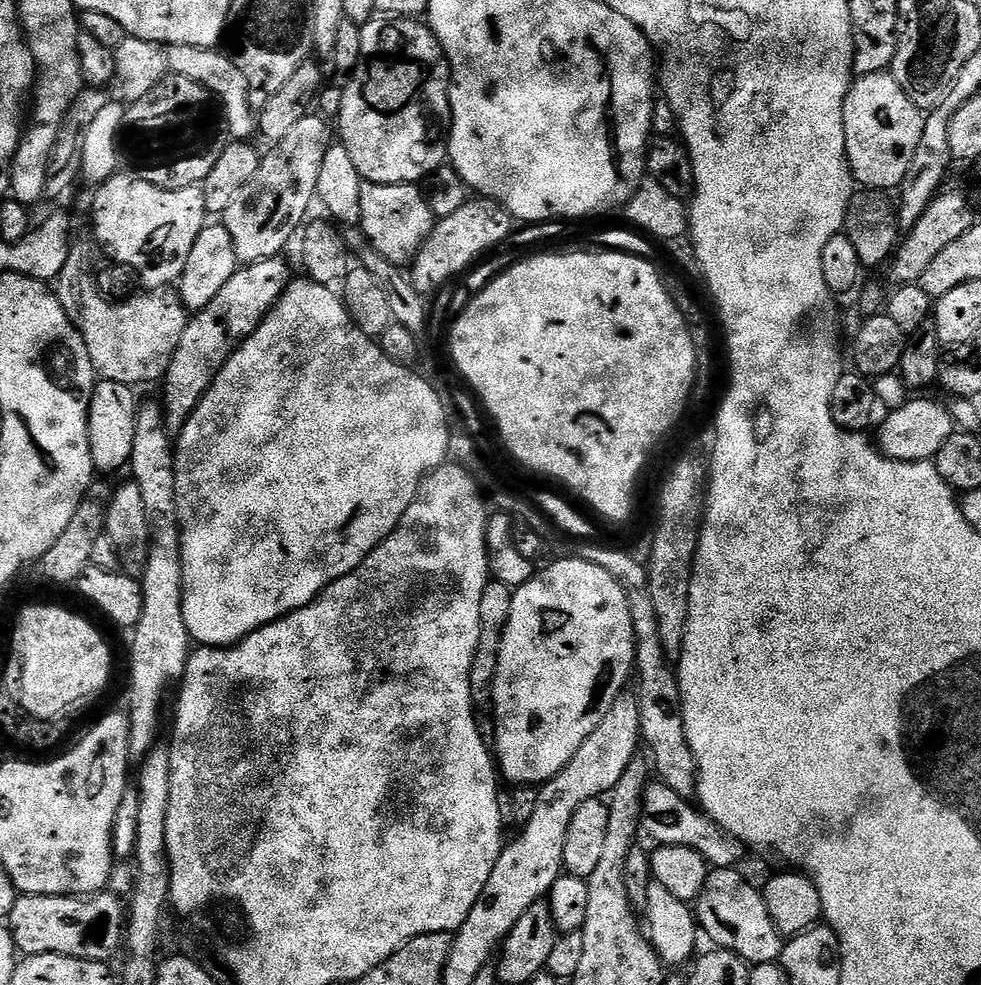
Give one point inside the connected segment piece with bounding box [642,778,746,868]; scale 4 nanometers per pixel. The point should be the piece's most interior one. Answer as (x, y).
(676, 822)

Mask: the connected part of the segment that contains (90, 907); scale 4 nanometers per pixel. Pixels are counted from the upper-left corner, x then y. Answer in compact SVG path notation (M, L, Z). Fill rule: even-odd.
M111 891L93 892L91 894L69 894L67 896L26 896L17 895L14 906L10 910L6 925L12 934L17 953L24 956L41 956L42 954L58 954L59 956L69 956L70 958L78 958L79 960L99 960L101 962L111 961L111 956L116 951L121 951L122 941L126 936L126 904L119 900L116 896L111 896Z

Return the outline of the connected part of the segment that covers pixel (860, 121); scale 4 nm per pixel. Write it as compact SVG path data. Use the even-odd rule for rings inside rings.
M891 71L875 72L853 79L844 103L844 133L848 165L852 167L855 183L868 190L899 189L910 170L910 162L914 162L914 150L918 150L918 142L922 142L924 117L925 113L908 97L906 90L898 86Z

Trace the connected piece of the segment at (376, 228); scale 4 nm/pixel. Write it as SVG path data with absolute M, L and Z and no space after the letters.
M369 184L362 186L362 218L359 227L378 254L399 266L411 265L434 227L428 197L414 184Z

